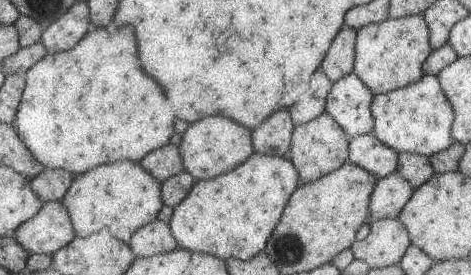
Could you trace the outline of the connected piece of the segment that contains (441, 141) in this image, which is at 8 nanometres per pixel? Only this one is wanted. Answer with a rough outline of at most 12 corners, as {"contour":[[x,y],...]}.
{"contour":[[437,76],[373,95],[370,133],[428,157],[455,142]]}

